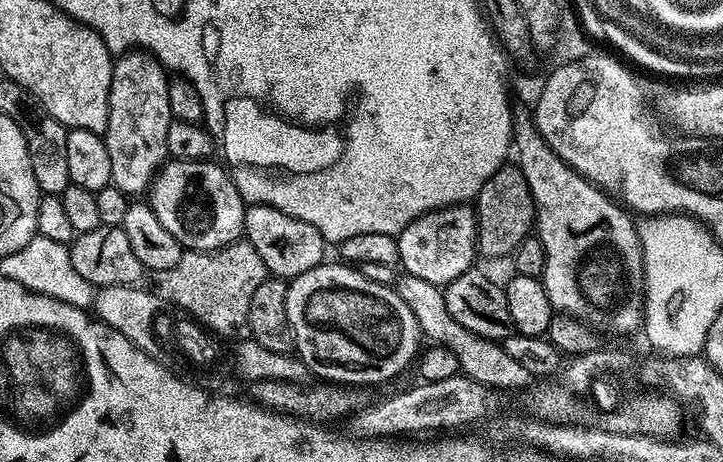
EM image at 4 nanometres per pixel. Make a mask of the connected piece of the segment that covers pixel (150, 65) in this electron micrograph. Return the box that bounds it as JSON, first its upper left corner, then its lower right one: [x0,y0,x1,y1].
[104,50,174,198]

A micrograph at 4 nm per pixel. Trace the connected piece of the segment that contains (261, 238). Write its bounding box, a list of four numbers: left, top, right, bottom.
[244,204,325,278]

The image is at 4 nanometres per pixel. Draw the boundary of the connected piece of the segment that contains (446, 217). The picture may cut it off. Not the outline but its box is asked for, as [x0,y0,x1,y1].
[399,203,478,286]

